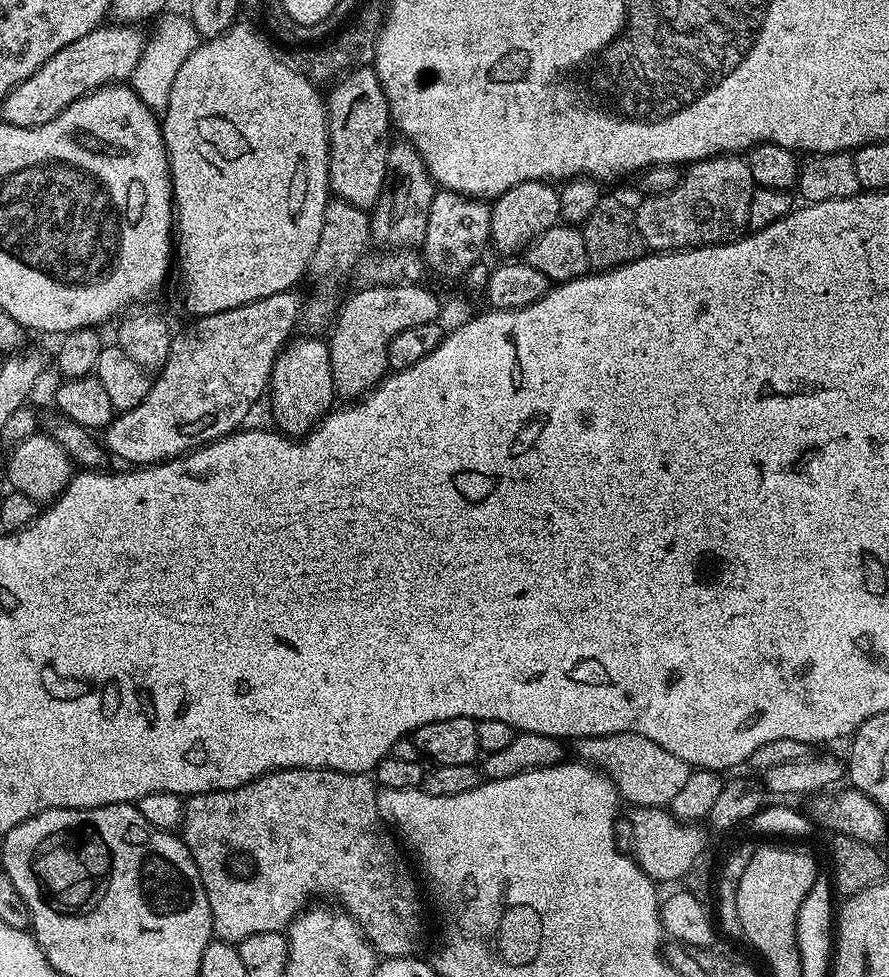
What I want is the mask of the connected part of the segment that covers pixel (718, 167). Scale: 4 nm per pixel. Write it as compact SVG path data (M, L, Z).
M721 154L689 163L687 168L677 188L669 192L645 195L644 201L640 205L635 205L638 234L644 239L645 249L653 253L683 252L685 248L733 244L749 231L750 198L757 184L754 182L747 159L740 154Z

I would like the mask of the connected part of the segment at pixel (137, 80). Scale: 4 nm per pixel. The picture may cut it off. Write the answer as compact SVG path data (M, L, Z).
M165 11L155 21L156 29L153 30L152 36L150 32L147 37L142 50L142 58L138 58L138 66L132 71L130 77L130 86L140 95L144 105L157 114L162 114L167 110L170 102L170 90L174 90L174 78L178 78L178 70L182 70L182 62L186 62L186 58L190 58L190 54L202 40L200 33L197 32L187 15L179 16L178 13L172 11Z

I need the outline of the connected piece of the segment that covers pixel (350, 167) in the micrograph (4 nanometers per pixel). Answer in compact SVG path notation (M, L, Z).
M365 66L355 69L337 79L331 85L332 93L327 93L326 107L328 109L328 182L331 191L339 199L350 202L365 210L376 207L380 194L386 187L388 174L388 128L390 132L390 117L388 115L388 100L380 85L380 79L375 67Z

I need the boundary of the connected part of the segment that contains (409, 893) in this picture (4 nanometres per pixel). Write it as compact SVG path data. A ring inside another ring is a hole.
M278 768L275 772L265 772L264 775L257 776L255 780L246 782L237 788L221 792L199 792L196 796L187 797L184 800L182 839L198 866L198 874L202 878L206 898L210 902L215 939L239 945L241 940L250 938L250 934L284 932L288 925L309 907L308 899L311 896L324 896L329 892L337 900L335 903L359 924L360 931L363 932L365 940L371 944L373 952L384 958L419 953L420 939L424 936L424 912L420 909L420 888L416 885L416 880L412 877L407 862L404 861L405 853L402 851L401 845L394 839L386 821L380 817L376 801L377 791L378 788L373 777L363 772L335 772L329 768ZM235 856L248 856L249 862L252 863L252 876L240 876L244 872L244 864L240 860L235 860Z

